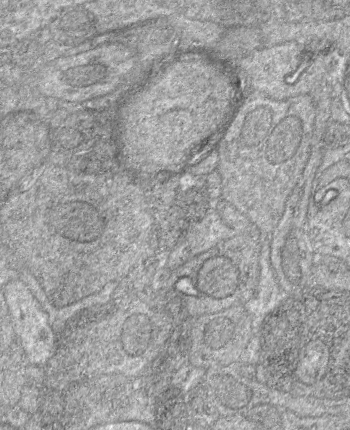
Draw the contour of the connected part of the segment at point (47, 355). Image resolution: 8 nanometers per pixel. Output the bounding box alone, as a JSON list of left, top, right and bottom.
[2,280,59,366]

